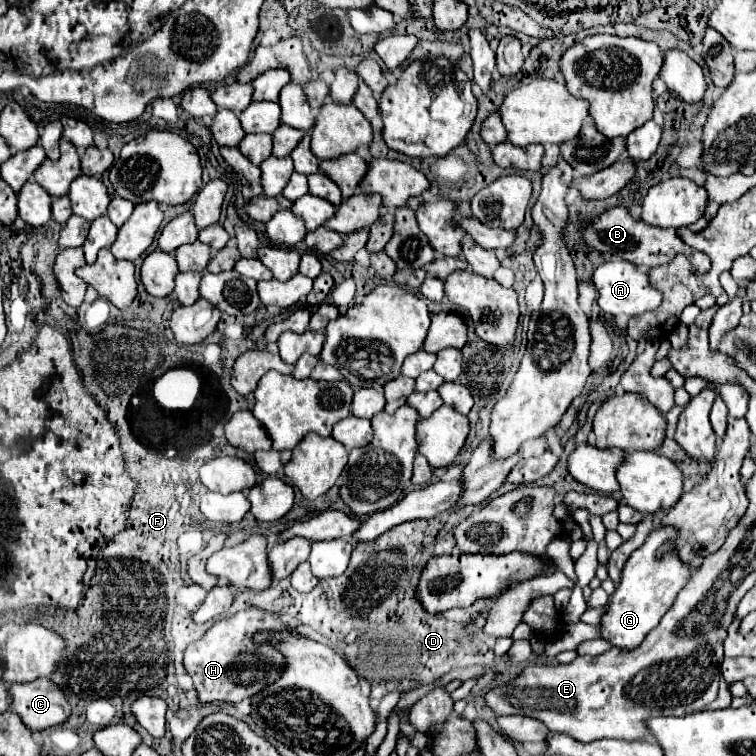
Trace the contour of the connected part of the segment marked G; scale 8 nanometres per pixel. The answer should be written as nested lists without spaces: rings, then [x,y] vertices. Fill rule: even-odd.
[[[658,528],[650,532],[646,542],[632,552],[628,558],[618,588],[610,594],[606,610],[600,618],[600,638],[610,642],[612,646],[620,650],[634,650],[640,646],[640,642],[646,638],[646,634],[660,622],[660,618],[668,612],[674,598],[682,590],[682,586],[688,582],[688,578],[694,574],[690,566],[684,566],[684,562],[678,560],[674,552],[668,552],[666,558],[658,560],[654,554],[656,550],[666,542],[674,538],[674,528]]]

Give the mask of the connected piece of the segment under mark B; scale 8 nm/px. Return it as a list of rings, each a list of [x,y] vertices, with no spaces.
[[[614,206],[614,208],[608,208],[606,212],[602,212],[600,216],[592,218],[586,226],[584,226],[584,242],[588,248],[592,250],[598,250],[600,254],[604,256],[618,256],[622,260],[628,260],[636,266],[644,264],[648,268],[654,268],[654,266],[662,266],[662,264],[668,264],[674,260],[676,254],[684,254],[690,264],[692,264],[692,270],[696,274],[704,274],[710,270],[710,258],[704,254],[704,252],[698,252],[690,246],[686,246],[678,236],[676,236],[676,230],[670,230],[670,228],[658,228],[658,226],[650,226],[642,220],[634,220],[628,210],[624,206]]]

